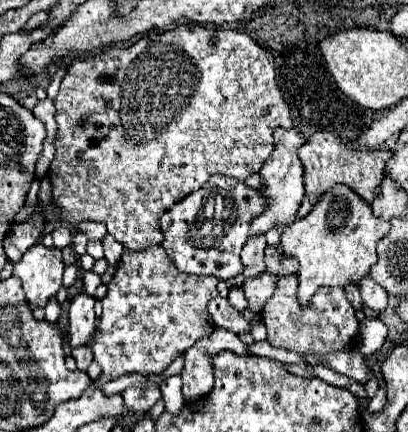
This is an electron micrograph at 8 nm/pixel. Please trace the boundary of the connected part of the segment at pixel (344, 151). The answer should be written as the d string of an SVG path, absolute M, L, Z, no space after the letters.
M316 131L300 149L298 149L298 157L304 165L304 201L298 209L298 217L304 217L320 199L322 193L326 193L330 187L334 187L336 183L344 183L348 187L352 187L362 199L366 199L368 203L372 203L372 199L376 197L378 189L380 189L380 181L384 177L384 167L386 161L390 159L392 151L370 151L370 149L362 149L362 151L354 151L352 147L346 147L346 141L340 135L328 133L328 131Z

